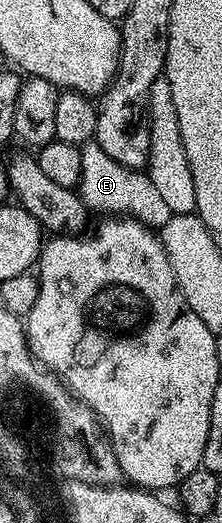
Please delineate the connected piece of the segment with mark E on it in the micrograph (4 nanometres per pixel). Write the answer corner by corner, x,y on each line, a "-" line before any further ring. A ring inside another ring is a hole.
96,141
81,146
81,179
76,189
89,210
104,211
108,215
129,216
153,229
160,229
171,217
171,212
160,191
142,171
124,167
105,155

